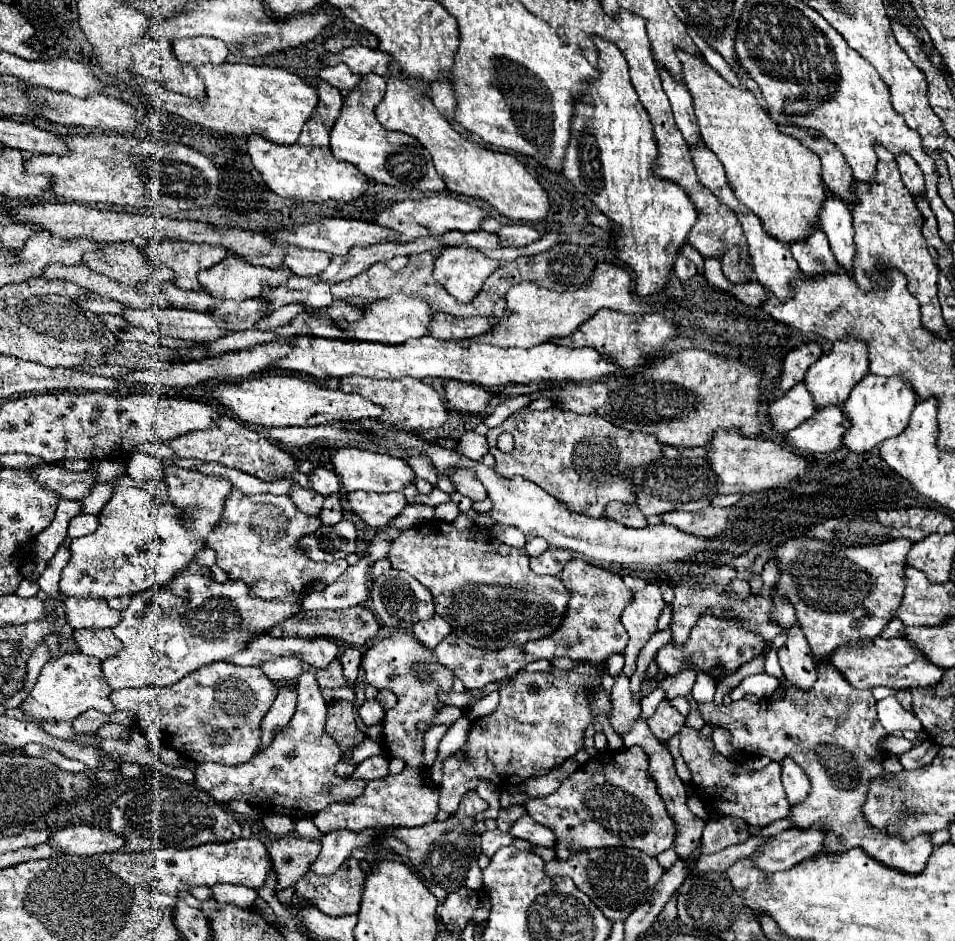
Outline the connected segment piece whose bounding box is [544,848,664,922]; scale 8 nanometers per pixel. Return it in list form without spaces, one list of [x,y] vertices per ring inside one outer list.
[[[588,848],[588,850],[578,850],[574,852],[568,860],[554,858],[544,864],[544,872],[548,876],[570,876],[574,884],[586,892],[592,902],[608,916],[612,922],[622,922],[636,910],[640,904],[648,900],[652,894],[654,884],[660,880],[664,870],[660,864],[646,856],[640,854],[634,848]]]

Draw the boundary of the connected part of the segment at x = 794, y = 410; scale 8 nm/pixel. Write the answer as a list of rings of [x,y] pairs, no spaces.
[[[804,382],[796,384],[796,388],[792,388],[782,398],[774,400],[768,408],[768,416],[774,420],[774,428],[780,434],[790,432],[800,422],[808,420],[814,412],[816,412],[816,406],[812,404],[812,394],[808,392]]]

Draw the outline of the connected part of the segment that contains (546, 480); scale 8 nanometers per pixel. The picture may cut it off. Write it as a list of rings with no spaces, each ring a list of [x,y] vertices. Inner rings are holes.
[[[562,408],[516,412],[500,426],[488,430],[486,440],[490,444],[490,454],[496,458],[494,470],[500,476],[520,474],[556,496],[560,502],[568,504],[570,510],[590,518],[604,516],[604,508],[612,500],[634,504],[636,488],[632,488],[632,480],[622,474],[658,460],[664,448],[664,444],[660,444],[652,434],[628,432],[624,428],[616,428],[608,420],[602,420],[602,416],[564,412]],[[502,432],[510,432],[516,442],[514,450],[508,454],[500,452],[496,446]]]

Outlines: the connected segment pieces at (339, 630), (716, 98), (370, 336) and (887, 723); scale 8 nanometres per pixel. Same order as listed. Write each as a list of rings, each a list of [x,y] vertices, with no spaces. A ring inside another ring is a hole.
[[[354,606],[354,608],[346,608],[346,610],[298,612],[296,616],[284,620],[282,624],[276,624],[276,628],[270,628],[268,634],[272,634],[272,636],[298,636],[298,638],[328,636],[328,638],[338,638],[338,640],[344,640],[344,642],[348,642],[352,646],[364,648],[366,644],[370,644],[376,638],[378,630],[380,630],[380,624],[378,624],[376,616],[364,606]]]
[[[676,48],[676,54],[682,62],[684,82],[694,100],[700,136],[724,164],[736,198],[762,220],[770,236],[786,244],[810,236],[812,224],[818,224],[818,208],[826,190],[816,152],[812,154],[798,138],[780,132],[768,112],[758,106],[754,92],[740,90],[726,82],[698,54],[680,48]]]
[[[390,296],[384,300],[378,300],[374,304],[364,306],[364,316],[356,322],[338,322],[338,328],[346,330],[350,338],[354,340],[366,340],[366,342],[380,342],[380,344],[402,344],[408,338],[418,338],[428,334],[432,324],[432,310],[424,300],[420,298],[408,298],[408,296]]]
[[[894,696],[880,700],[876,708],[878,708],[878,718],[886,730],[894,730],[894,732],[904,732],[904,730],[920,732],[922,730],[922,724],[916,720],[916,716],[904,710]]]

